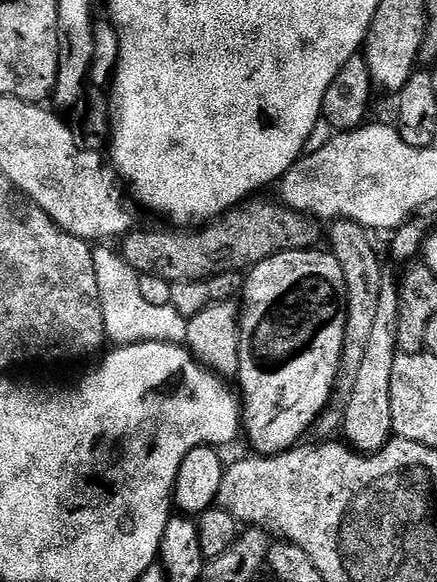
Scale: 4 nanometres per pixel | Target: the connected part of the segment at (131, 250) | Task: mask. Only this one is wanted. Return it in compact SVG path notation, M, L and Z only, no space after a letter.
M260 199L229 209L223 217L203 227L164 227L168 229L129 232L118 252L136 273L161 277L171 283L210 279L223 273L244 273L287 249L310 249L321 244L321 222L317 218L275 200L256 200Z

